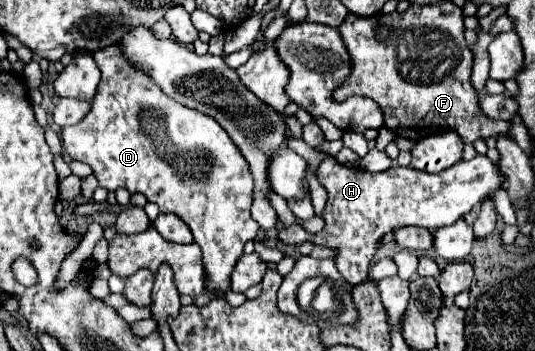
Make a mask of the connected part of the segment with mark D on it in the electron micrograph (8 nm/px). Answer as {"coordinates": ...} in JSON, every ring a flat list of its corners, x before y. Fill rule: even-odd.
{"coordinates":[[110,45,98,49,94,53,94,61,102,71,98,93,92,101,90,113,82,119,82,123,62,129,60,137,64,151,74,161,88,163,100,187,108,191,126,187,130,193,142,193,150,203,156,203,162,213,178,215,190,227,194,243,198,243,202,249,206,291,212,291,216,297,224,297,226,289,230,287,230,273,242,257,244,243,252,241,260,229,250,217,254,179,246,159,212,117,206,117,166,97,158,85,148,79,148,75,142,75,142,71,136,71,126,63,120,47]]}

